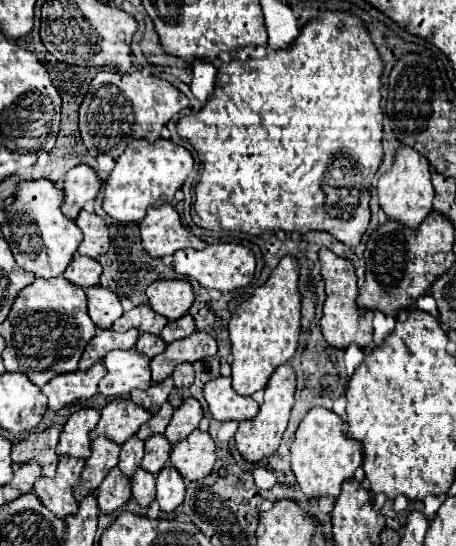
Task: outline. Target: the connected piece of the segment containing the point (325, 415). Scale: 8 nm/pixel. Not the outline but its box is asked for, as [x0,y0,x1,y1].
[292,407,362,497]

